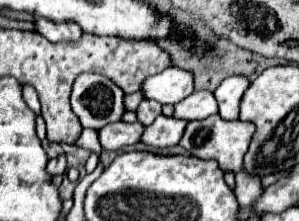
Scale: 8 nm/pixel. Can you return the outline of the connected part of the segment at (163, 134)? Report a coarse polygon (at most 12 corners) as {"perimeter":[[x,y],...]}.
{"perimeter":[[159,116],[141,142],[153,148],[173,146],[181,140],[187,122]]}

